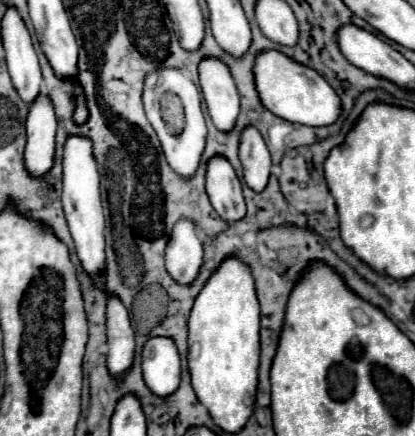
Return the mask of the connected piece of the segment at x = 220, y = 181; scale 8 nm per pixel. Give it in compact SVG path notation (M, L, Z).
M223 157L211 159L207 167L207 195L215 213L225 223L235 223L245 217L245 199L241 193L241 183L233 167Z

